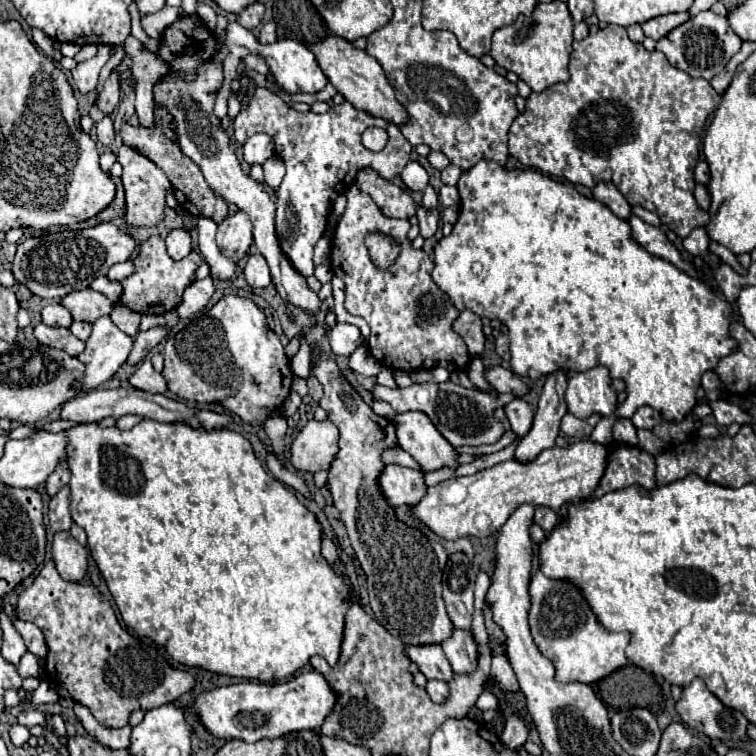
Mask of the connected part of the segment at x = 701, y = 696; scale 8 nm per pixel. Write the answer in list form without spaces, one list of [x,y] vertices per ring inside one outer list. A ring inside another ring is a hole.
[[[700,678],[682,688],[682,698],[676,704],[676,710],[690,728],[708,738],[726,742],[740,742],[746,738],[750,722],[740,712],[726,708]]]

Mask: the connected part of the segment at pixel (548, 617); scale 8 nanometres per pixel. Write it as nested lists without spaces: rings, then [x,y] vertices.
[[[536,572],[530,586],[530,610],[528,624],[530,634],[538,650],[552,660],[556,668],[558,682],[582,682],[594,684],[610,672],[628,664],[624,654],[630,634],[626,632],[608,632],[604,630],[596,616],[592,614],[588,602],[582,598],[580,590],[566,580],[550,580],[542,572]]]

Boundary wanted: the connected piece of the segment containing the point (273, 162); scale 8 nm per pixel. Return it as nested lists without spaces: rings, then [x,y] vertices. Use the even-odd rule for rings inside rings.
[[[272,156],[272,158],[268,158],[268,160],[262,164],[262,168],[264,168],[266,184],[276,190],[276,188],[278,188],[278,182],[282,182],[282,174],[286,172],[286,168],[282,166],[282,160],[280,160],[278,156]]]

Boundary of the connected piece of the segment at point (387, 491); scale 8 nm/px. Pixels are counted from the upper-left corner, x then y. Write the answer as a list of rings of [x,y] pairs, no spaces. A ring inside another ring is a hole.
[[[396,464],[384,466],[378,476],[378,488],[390,506],[412,506],[422,494],[426,494],[422,472]]]

